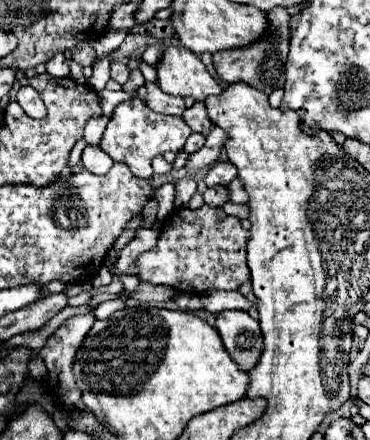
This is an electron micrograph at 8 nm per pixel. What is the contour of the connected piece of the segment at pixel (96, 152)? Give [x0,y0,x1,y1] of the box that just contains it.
[81,145,113,175]

